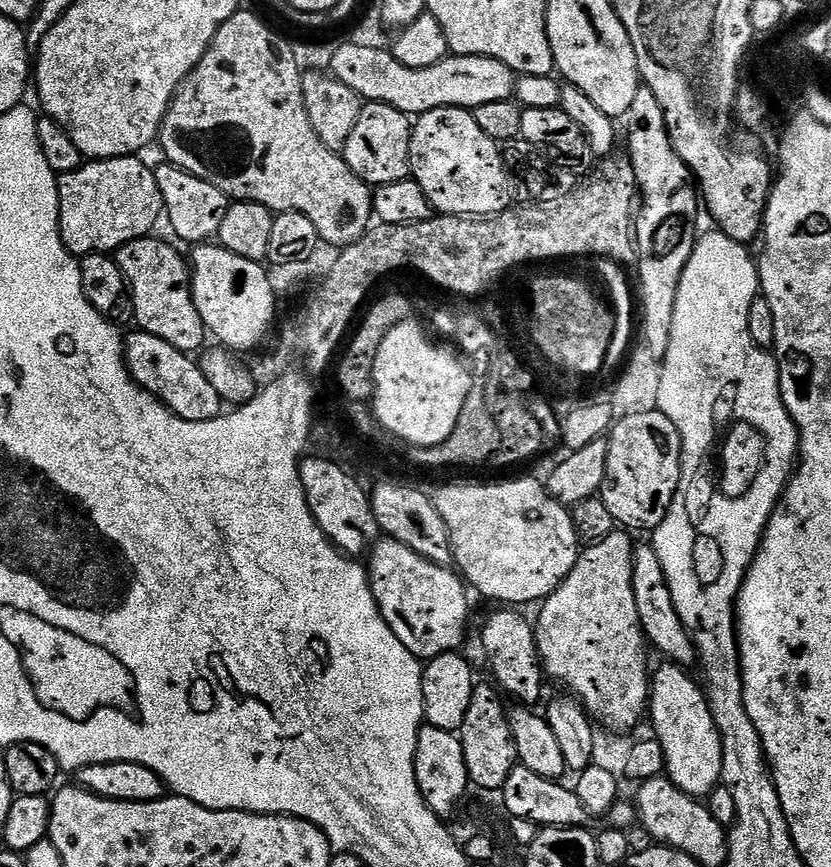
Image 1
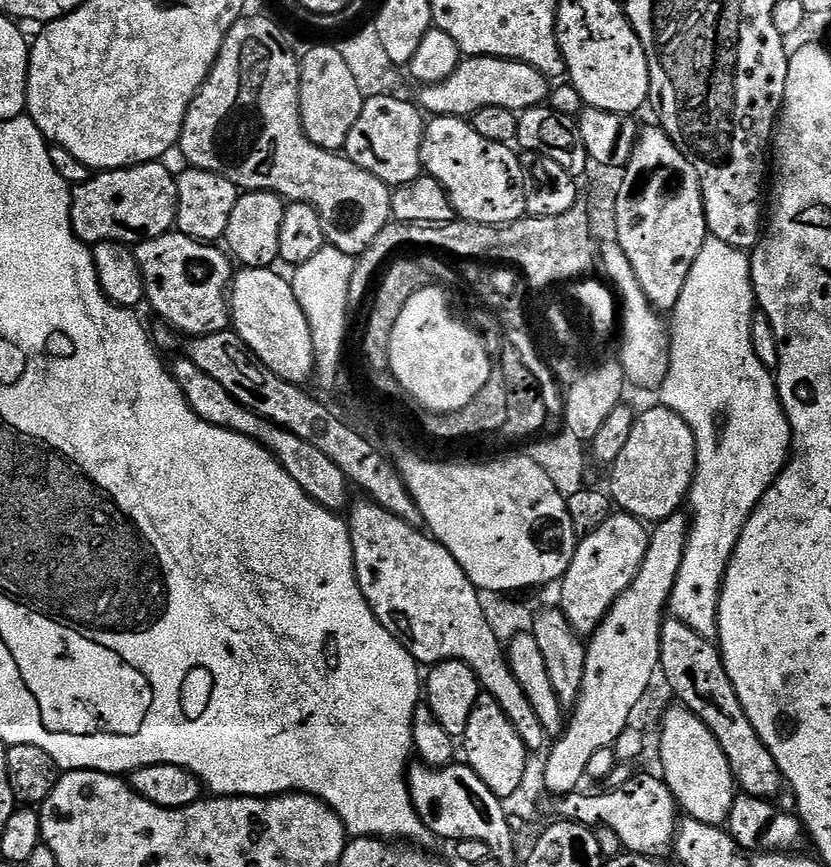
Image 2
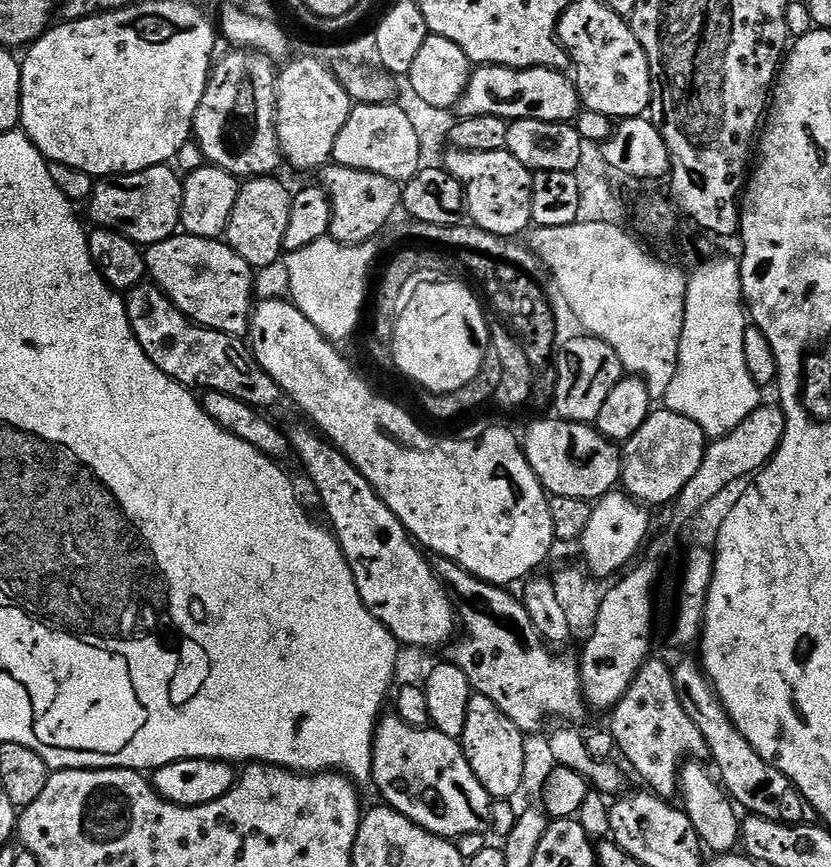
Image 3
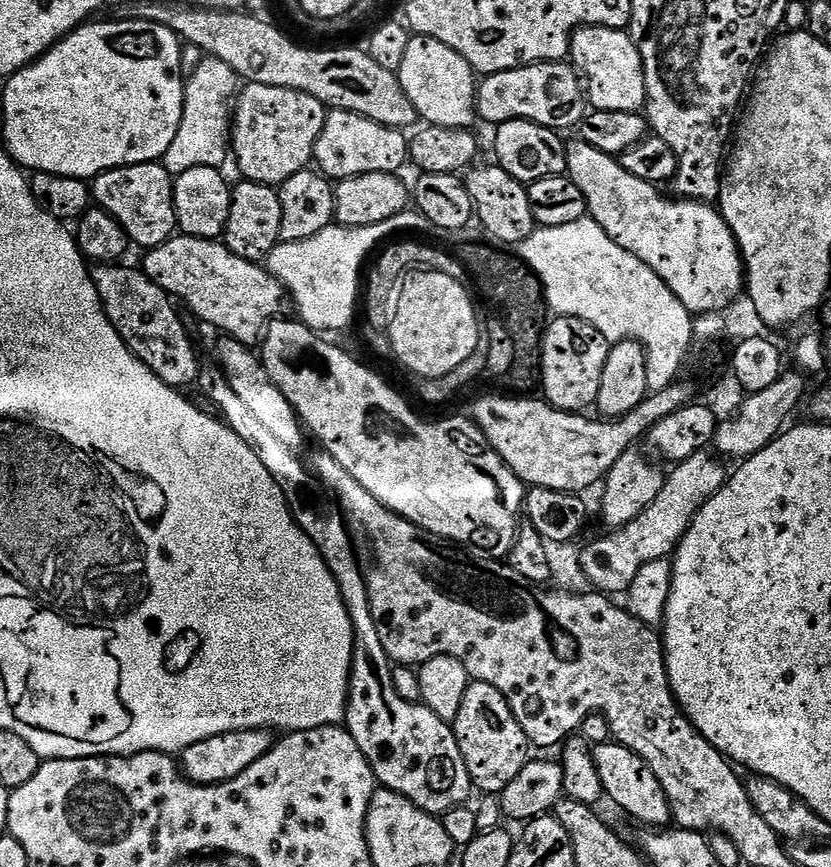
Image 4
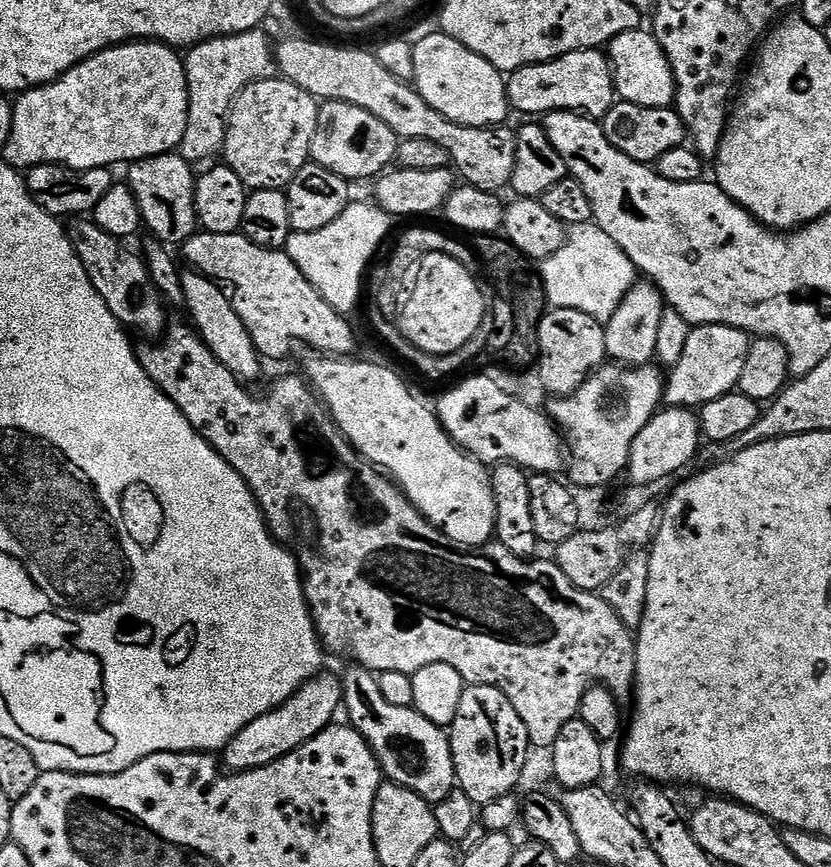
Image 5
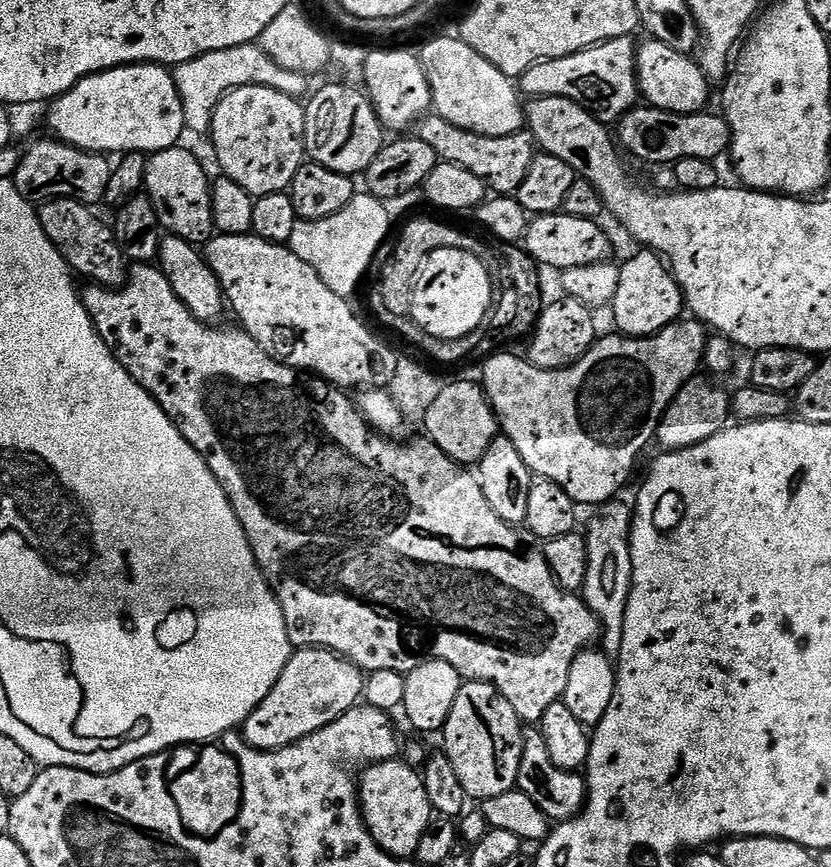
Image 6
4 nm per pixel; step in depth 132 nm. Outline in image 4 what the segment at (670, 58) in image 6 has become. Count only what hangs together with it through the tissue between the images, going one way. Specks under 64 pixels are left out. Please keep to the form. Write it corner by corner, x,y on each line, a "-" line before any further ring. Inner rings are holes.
588,28
584,40
586,90
593,109
602,112
640,112
648,100
648,72
640,48
623,28

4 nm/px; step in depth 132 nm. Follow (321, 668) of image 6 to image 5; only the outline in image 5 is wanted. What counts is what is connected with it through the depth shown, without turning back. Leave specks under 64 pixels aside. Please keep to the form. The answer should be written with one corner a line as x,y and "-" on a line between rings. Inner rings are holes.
317,674
312,679
305,680
286,703
279,704
274,710
262,714
262,718
250,722
250,726
238,730
236,737
222,750
223,767
232,772
249,772
251,769
272,764
329,727
337,719
336,711
341,711
344,689
339,675
324,675

